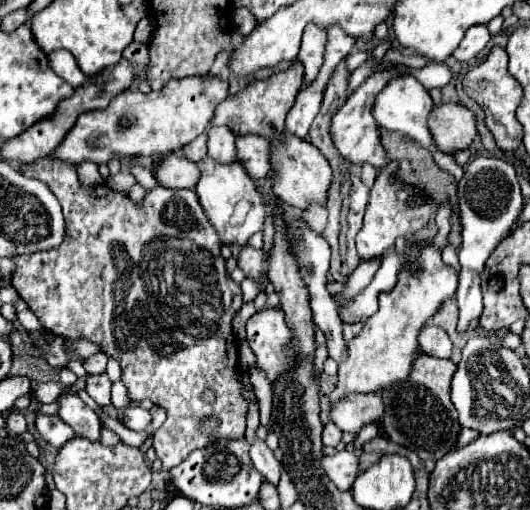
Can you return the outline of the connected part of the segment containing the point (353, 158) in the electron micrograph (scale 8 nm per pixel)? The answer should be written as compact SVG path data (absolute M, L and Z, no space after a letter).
M377 71L373 73L355 93L351 93L345 101L345 105L333 115L331 119L331 139L333 139L333 145L337 147L339 155L345 159L345 161L351 161L355 165L363 165L363 163L371 163L373 167L381 169L383 165L387 165L387 159L385 159L385 149L379 141L379 125L377 121L373 119L371 115L371 107L373 107L373 101L375 101L375 95L385 87L387 81L391 81L393 77L397 77L397 73L393 71Z

